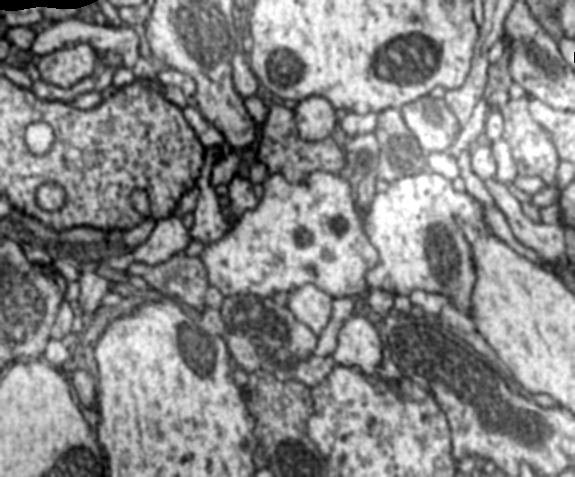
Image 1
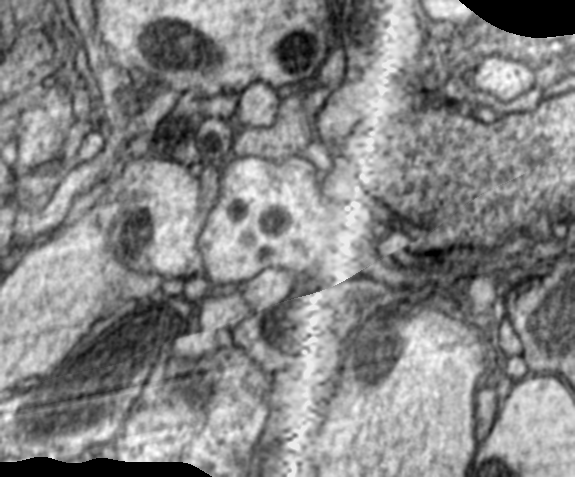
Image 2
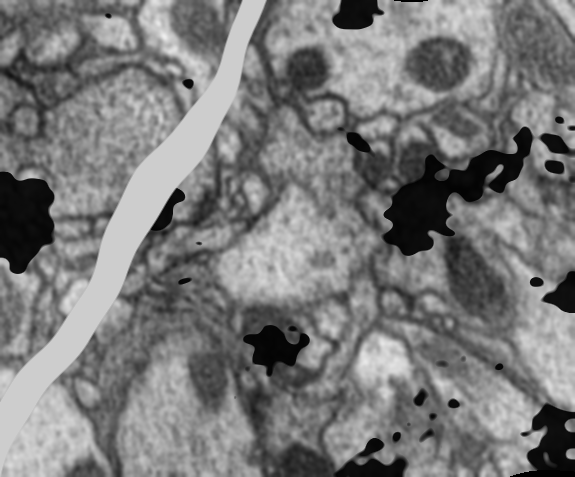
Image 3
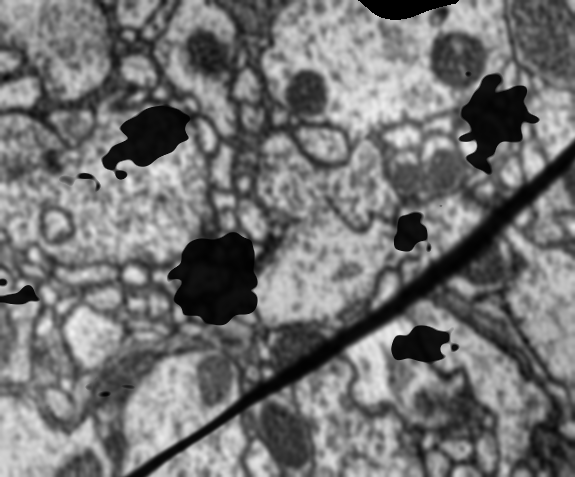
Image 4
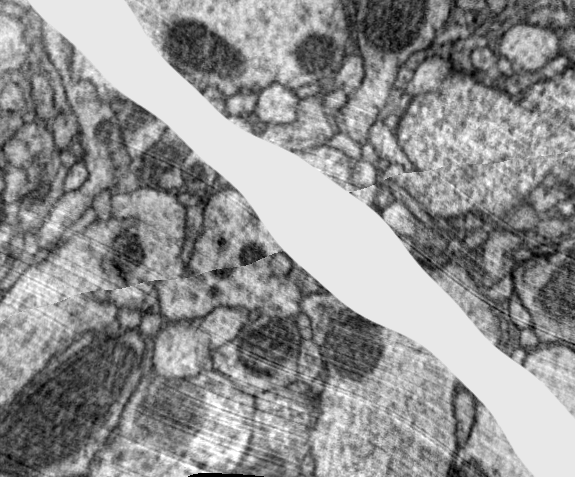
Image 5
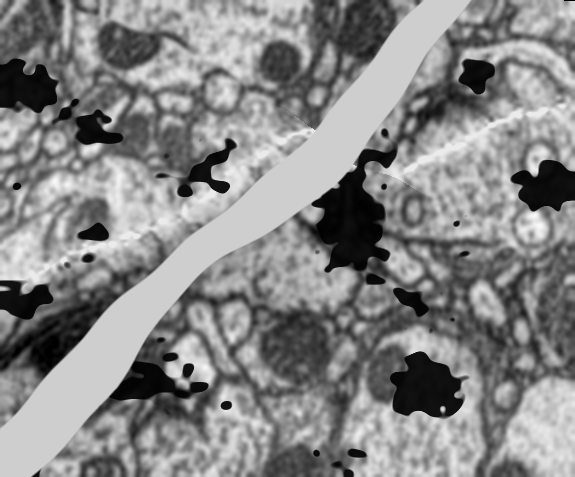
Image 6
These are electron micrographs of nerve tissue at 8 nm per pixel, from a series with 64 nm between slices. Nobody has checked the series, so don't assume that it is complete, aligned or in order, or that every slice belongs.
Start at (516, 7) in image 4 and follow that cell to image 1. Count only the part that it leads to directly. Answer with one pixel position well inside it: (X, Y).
(535, 63)

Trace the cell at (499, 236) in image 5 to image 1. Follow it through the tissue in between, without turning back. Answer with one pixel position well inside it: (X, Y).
(95, 284)

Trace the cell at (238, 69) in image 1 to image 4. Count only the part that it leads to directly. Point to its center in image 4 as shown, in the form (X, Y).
(247, 87)

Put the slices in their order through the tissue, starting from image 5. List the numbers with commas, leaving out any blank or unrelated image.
5, 2, 1, 6, 3, 4

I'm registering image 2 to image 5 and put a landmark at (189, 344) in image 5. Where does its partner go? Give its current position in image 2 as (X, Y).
(236, 307)

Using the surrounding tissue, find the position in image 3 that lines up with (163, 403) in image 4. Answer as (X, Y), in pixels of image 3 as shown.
(162, 416)

